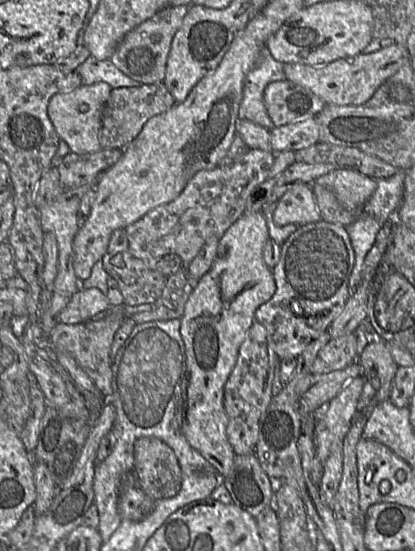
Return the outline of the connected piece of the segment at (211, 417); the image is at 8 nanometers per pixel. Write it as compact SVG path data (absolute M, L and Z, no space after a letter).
M245 212L220 238L213 264L196 282L180 318L180 334L188 367L182 393L182 432L188 443L221 478L227 476L235 457L226 434L228 417L224 408L224 386L237 362L239 348L255 321L255 311L270 300L276 291L272 269L263 260L263 249L268 240L268 226L263 212Z

